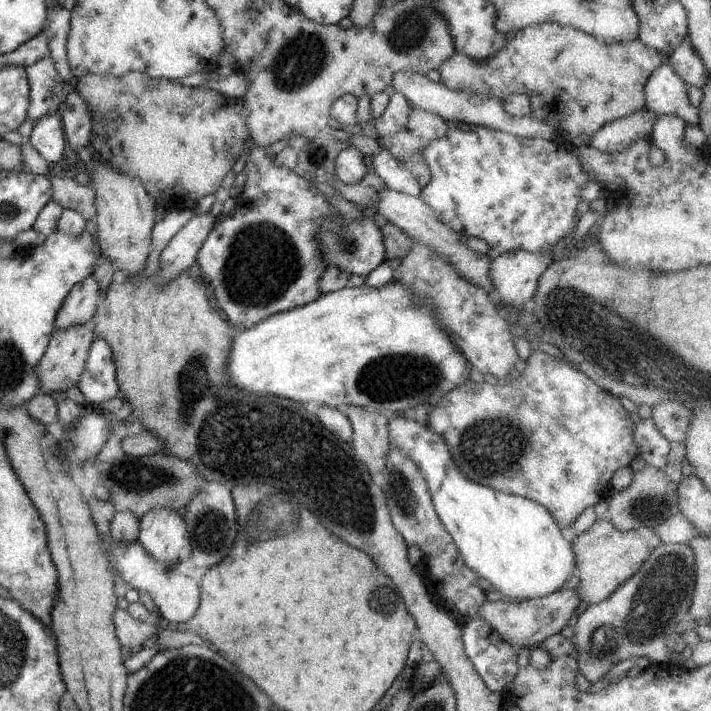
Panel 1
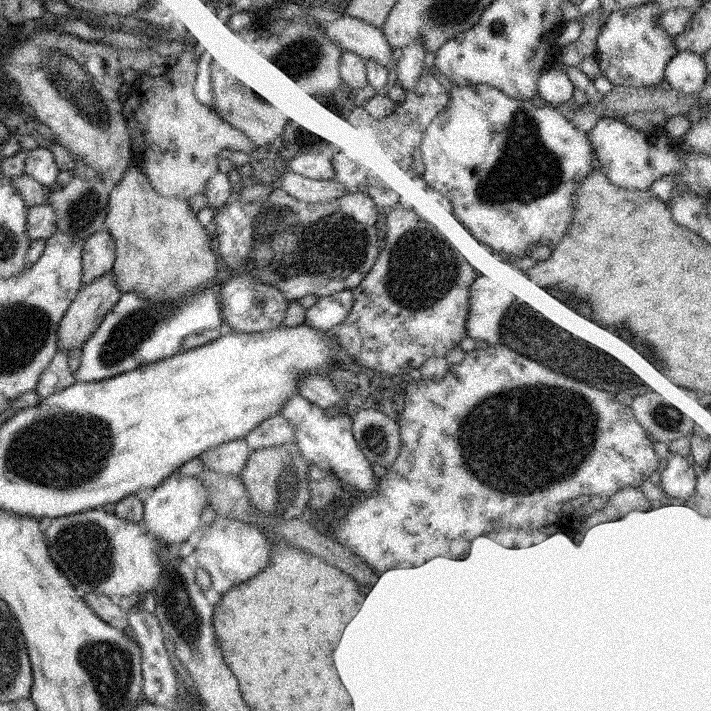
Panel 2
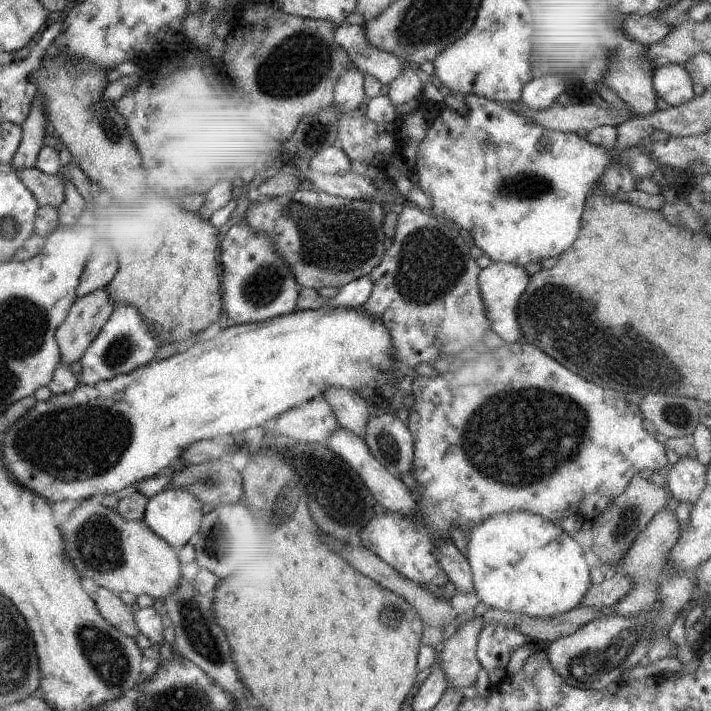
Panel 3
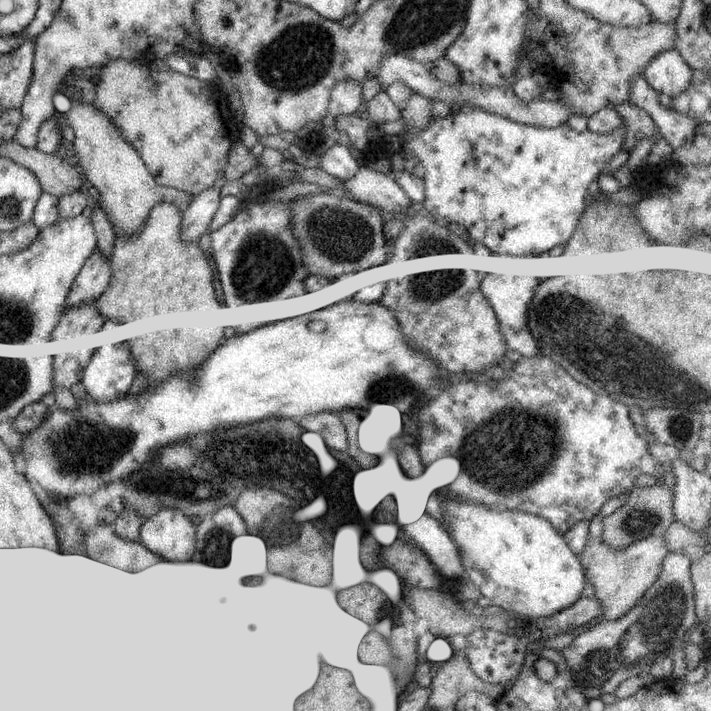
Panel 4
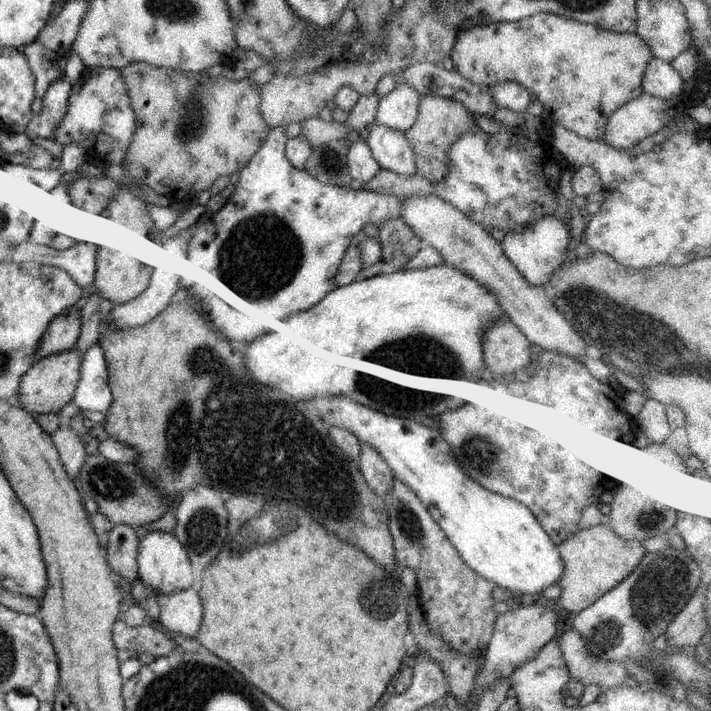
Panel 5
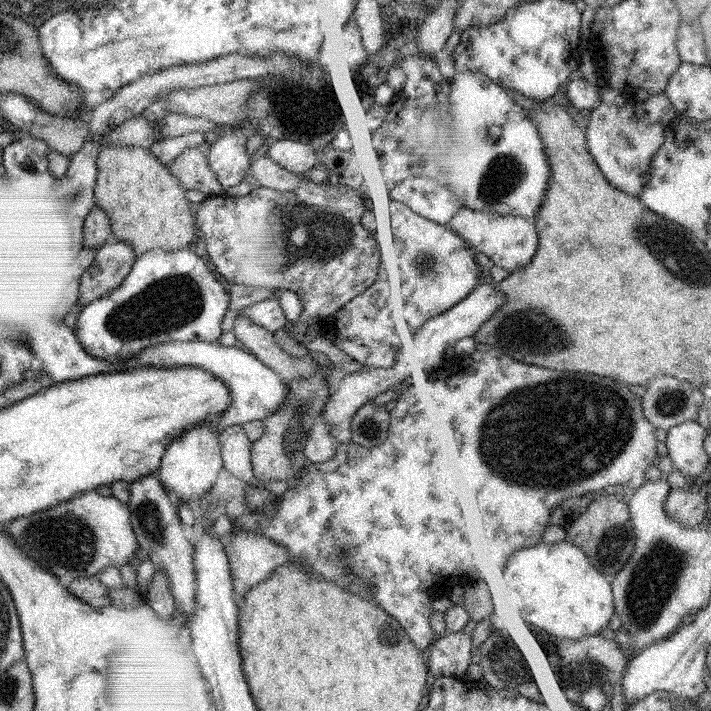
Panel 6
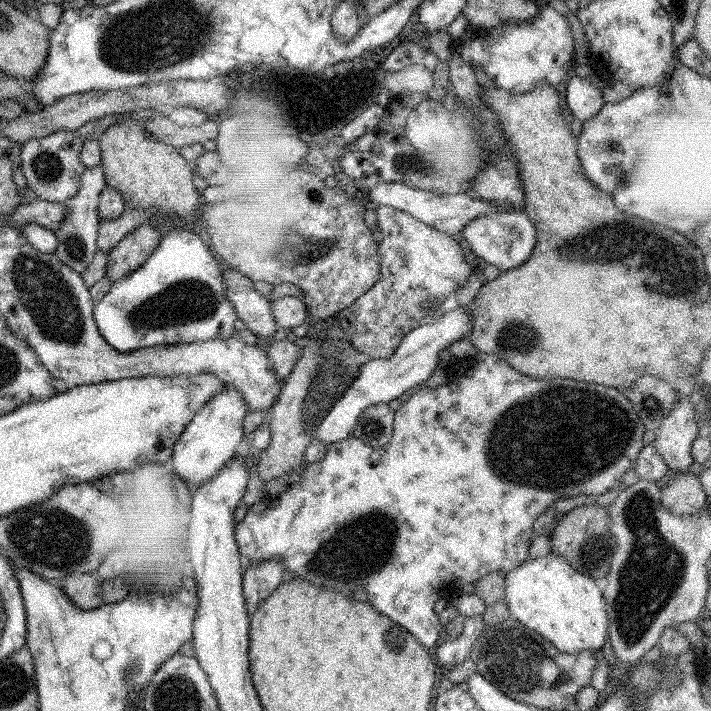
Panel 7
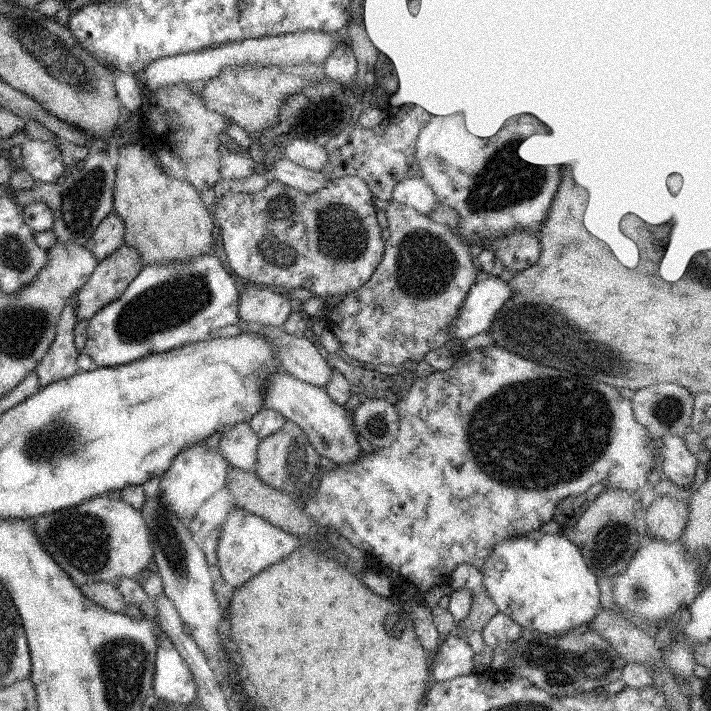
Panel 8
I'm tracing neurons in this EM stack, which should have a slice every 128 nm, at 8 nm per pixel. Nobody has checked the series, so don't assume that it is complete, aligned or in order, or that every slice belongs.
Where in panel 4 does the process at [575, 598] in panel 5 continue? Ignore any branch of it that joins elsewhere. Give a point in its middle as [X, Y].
[619, 578]

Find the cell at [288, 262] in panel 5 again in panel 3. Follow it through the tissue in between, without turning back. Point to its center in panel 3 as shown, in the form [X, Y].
[257, 285]

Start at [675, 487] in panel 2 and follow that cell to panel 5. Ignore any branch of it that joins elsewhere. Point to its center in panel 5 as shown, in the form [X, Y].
[703, 541]

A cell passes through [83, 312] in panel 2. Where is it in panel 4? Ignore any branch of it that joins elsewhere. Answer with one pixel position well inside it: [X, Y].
[76, 329]

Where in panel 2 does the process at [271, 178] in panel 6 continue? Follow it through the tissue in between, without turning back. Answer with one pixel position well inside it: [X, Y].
[300, 188]

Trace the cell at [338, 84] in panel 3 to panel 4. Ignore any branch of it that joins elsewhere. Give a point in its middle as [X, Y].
[344, 99]

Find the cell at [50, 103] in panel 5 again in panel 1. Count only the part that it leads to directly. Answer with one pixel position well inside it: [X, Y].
[47, 137]

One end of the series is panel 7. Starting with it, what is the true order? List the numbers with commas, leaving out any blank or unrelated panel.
7, 6, 8, 2, 3, 4, 1, 5

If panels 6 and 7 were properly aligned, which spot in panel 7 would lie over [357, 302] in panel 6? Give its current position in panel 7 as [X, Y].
[363, 300]

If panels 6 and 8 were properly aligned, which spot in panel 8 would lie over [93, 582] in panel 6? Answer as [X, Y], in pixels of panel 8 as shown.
[98, 580]

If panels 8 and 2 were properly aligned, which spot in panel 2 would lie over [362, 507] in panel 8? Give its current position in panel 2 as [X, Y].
[355, 516]

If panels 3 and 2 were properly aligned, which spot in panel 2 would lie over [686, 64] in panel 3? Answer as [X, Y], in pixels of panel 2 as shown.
[696, 51]

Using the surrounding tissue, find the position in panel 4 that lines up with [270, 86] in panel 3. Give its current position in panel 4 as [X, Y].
[269, 77]

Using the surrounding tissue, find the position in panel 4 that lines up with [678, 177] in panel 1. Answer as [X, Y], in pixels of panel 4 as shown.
[677, 164]

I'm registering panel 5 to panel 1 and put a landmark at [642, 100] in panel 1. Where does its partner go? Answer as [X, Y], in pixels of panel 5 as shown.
[644, 95]

